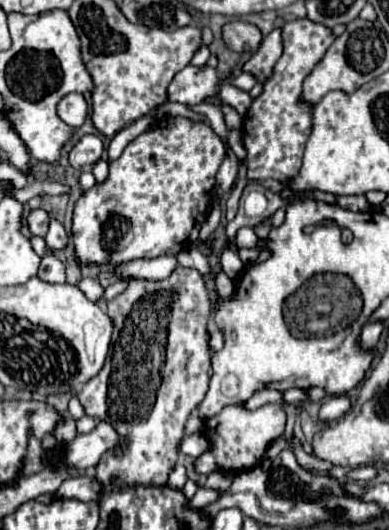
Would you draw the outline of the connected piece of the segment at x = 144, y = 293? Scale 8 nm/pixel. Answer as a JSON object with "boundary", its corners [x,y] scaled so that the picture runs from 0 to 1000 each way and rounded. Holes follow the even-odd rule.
{"boundary":[[[458,502],[437,525],[411,532],[334,528],[329,543],[272,574],[272,589],[293,604],[283,668],[262,702],[226,717],[216,736],[201,740],[201,755],[226,785],[288,800],[303,811],[303,819],[314,819],[329,830],[329,849],[272,853],[247,879],[247,906],[272,921],[272,928],[288,928],[308,917],[422,917],[458,872],[458,842],[473,826],[478,792],[494,770],[504,770],[524,755],[535,736],[545,664],[535,657],[530,626],[530,611],[540,604],[540,562],[530,540],[509,509]],[[406,679],[416,687],[401,702]]]}

